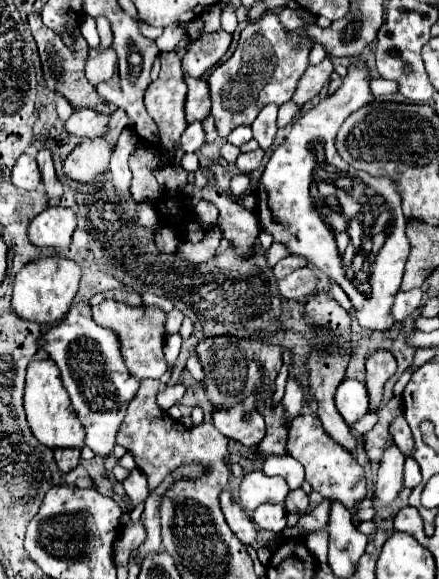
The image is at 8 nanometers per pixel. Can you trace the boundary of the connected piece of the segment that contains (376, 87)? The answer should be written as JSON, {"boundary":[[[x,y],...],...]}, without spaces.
{"boundary":[[[373,78],[373,80],[371,80],[371,92],[373,92],[375,96],[391,94],[391,92],[397,92],[397,84],[391,82],[391,80],[385,80],[385,78]]]}

